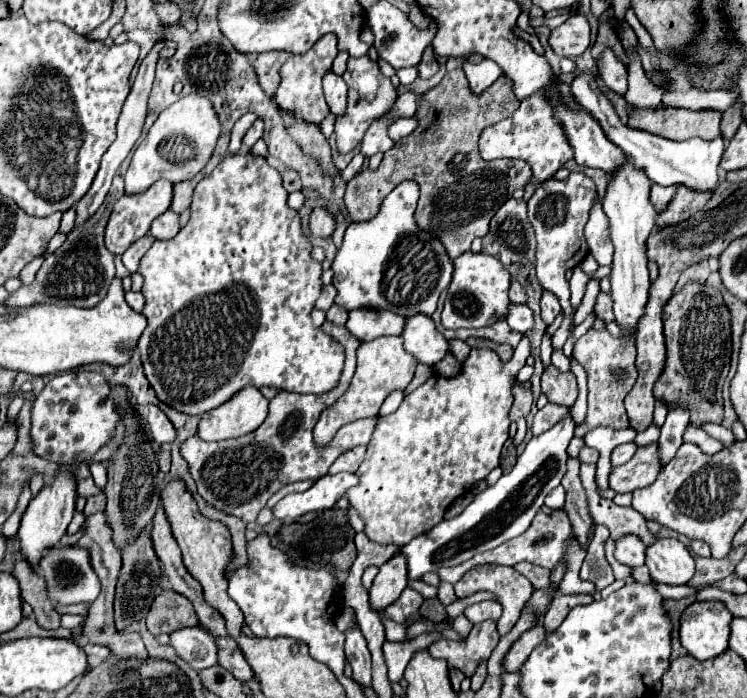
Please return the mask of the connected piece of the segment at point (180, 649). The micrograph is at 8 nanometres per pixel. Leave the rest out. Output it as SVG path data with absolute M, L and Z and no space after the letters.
M201 626L179 628L171 632L169 638L177 656L183 658L193 670L217 664L217 646L213 636L209 636L209 632L205 632Z

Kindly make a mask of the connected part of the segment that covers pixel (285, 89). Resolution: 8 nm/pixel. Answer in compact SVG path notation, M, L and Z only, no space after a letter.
M325 34L321 40L317 40L317 44L309 52L293 56L291 60L287 60L281 68L281 84L275 92L277 106L283 110L291 110L297 118L319 124L329 112L325 96L323 96L323 88L321 88L321 78L331 68L337 52L339 52L337 50L337 36Z

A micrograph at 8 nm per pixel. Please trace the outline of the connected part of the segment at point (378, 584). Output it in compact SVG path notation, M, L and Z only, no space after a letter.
M395 554L391 560L387 560L379 574L373 580L373 586L369 590L369 604L375 612L381 612L389 604L393 604L401 592L407 588L407 568L405 568L405 556Z

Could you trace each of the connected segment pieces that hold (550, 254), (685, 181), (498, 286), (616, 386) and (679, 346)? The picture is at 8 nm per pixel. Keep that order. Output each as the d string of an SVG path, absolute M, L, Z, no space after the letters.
M571 172L565 180L547 180L543 182L535 194L529 198L529 222L535 228L537 236L537 280L545 290L551 290L565 312L565 320L559 326L559 330L553 334L553 348L561 348L569 336L569 324L571 324L571 304L569 304L569 282L565 278L567 270L573 270L581 260L589 254L589 248L585 244L583 228L589 218L591 204L597 196L597 188L589 176L583 172Z
M581 72L573 84L571 84L571 92L575 96L575 100L587 110L591 112L591 116L595 116L605 132L605 136L617 144L637 168L645 168L647 176L661 184L661 186L671 186L671 184L679 184L679 186L687 186L693 190L715 190L721 182L719 178L719 162L721 156L725 152L725 138L717 136L715 140L701 140L701 138L693 138L693 140L685 140L685 142L675 142L675 140L667 140L663 136L645 132L645 130L635 130L629 126L623 126L621 120L617 118L613 106L609 104L609 100L601 94L601 90L597 88L597 84L593 82L593 76L587 72Z
M465 252L457 260L453 260L453 280L449 284L449 294L441 312L441 324L445 328L481 328L493 324L497 316L505 316L507 312L507 288L511 282L509 272L499 264L497 258L489 254Z
M589 330L575 342L573 356L585 368L589 378L589 408L585 420L575 428L575 436L583 438L589 430L607 426L607 428L629 428L629 416L625 412L623 400L637 380L635 338L613 338L607 330L595 332Z
M687 284L679 294L673 294L663 308L667 364L655 384L655 396L667 400L667 404L673 404L677 396L685 396L685 400L689 400L693 426L703 422L723 422L721 388L729 372L731 328L729 312L719 296L721 292L711 286Z

